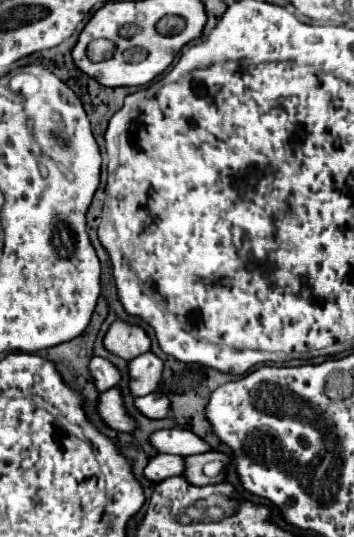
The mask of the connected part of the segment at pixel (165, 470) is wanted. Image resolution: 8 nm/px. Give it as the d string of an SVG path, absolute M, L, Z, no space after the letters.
M157 454L149 460L149 464L145 468L145 476L153 482L181 476L183 472L185 472L185 458L175 456L175 454Z

